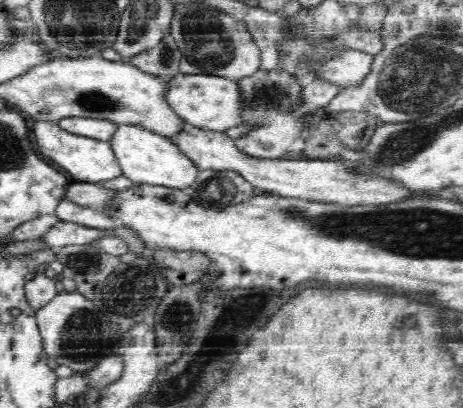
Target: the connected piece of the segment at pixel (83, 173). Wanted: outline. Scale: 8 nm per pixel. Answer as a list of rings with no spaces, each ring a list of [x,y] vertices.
[[[34,121],[33,128],[33,136],[40,145],[40,152],[55,162],[62,171],[69,174],[73,181],[103,183],[122,176],[123,170],[118,164],[109,141],[70,134],[62,130],[54,121]]]

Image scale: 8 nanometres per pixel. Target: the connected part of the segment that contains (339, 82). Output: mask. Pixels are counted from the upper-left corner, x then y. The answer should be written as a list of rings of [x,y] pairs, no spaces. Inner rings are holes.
[[[349,49],[336,60],[314,69],[320,73],[322,80],[334,85],[339,91],[350,90],[364,86],[368,76],[372,74],[375,60],[373,54]]]

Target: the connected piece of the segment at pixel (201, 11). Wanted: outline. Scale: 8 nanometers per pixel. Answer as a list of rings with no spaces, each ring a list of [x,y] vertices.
[[[176,4],[175,16],[171,33],[181,54],[177,74],[206,74],[240,81],[260,72],[260,47],[248,33],[244,21],[207,4]]]

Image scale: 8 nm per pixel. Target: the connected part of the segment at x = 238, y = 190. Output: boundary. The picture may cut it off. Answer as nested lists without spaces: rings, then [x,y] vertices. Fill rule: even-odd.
[[[199,169],[194,183],[184,188],[183,192],[201,206],[218,210],[225,204],[250,200],[252,190],[254,186],[234,170]]]

